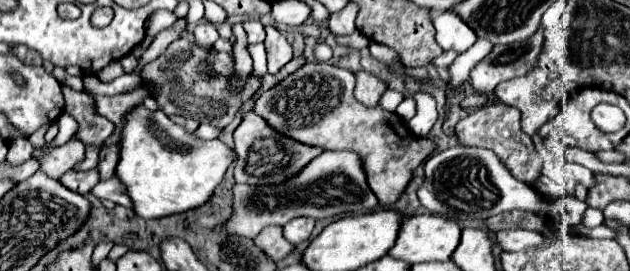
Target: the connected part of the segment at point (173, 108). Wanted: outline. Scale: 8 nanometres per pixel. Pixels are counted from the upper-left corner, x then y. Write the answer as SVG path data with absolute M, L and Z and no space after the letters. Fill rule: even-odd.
M180 37L168 45L166 53L162 53L158 59L154 59L152 63L148 63L142 69L142 77L146 77L146 81L152 79L152 83L160 85L156 103L166 115L182 115L182 117L196 119L198 123L214 123L218 127L226 127L234 119L234 115L240 111L242 103L260 89L260 77L250 75L248 81L250 83L254 81L254 87L250 87L248 91L242 91L242 93L224 93L224 77L228 77L232 71L234 71L234 59L228 53L208 55L202 47ZM200 61L208 61L214 67L214 71L218 73L214 83L204 81L206 77L196 73L196 65Z

